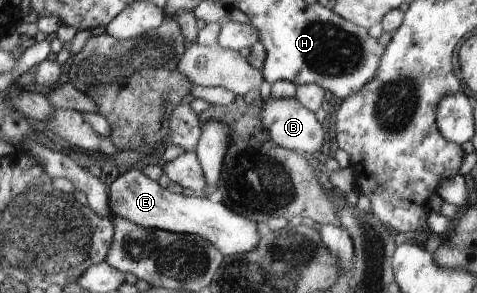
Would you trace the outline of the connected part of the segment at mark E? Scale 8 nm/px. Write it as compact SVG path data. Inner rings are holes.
M136 167L122 169L121 175L109 185L108 191L109 205L114 216L140 227L204 238L215 245L224 257L253 251L262 237L258 223L231 211L227 205L210 201L203 196L186 197L171 193Z

